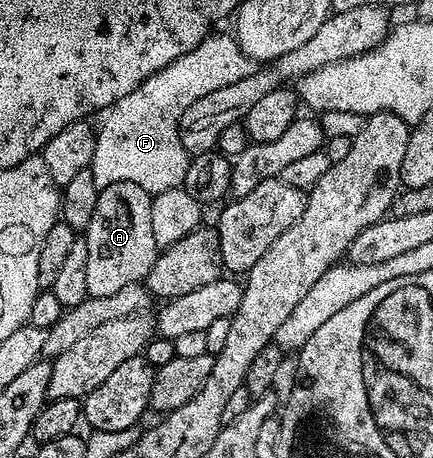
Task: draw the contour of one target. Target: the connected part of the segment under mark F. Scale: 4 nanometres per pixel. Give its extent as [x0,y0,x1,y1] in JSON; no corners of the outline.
[90,32,257,195]

